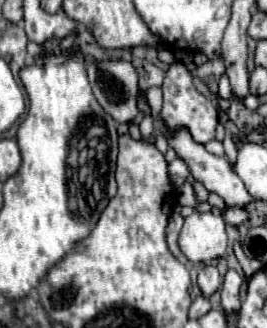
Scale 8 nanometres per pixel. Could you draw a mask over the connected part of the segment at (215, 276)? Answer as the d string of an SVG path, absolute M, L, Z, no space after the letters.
M207 264L203 270L199 270L198 272L197 286L199 290L203 292L203 296L209 298L213 292L219 290L221 280L223 280L223 278L221 278L219 270L217 270L213 264Z

